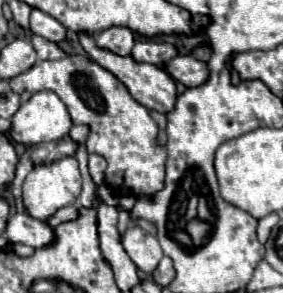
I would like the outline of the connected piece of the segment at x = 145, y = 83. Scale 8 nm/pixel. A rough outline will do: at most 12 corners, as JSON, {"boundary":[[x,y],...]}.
{"boundary":[[80,34],[94,62],[148,110],[174,110],[174,78],[154,64],[116,56]]}

